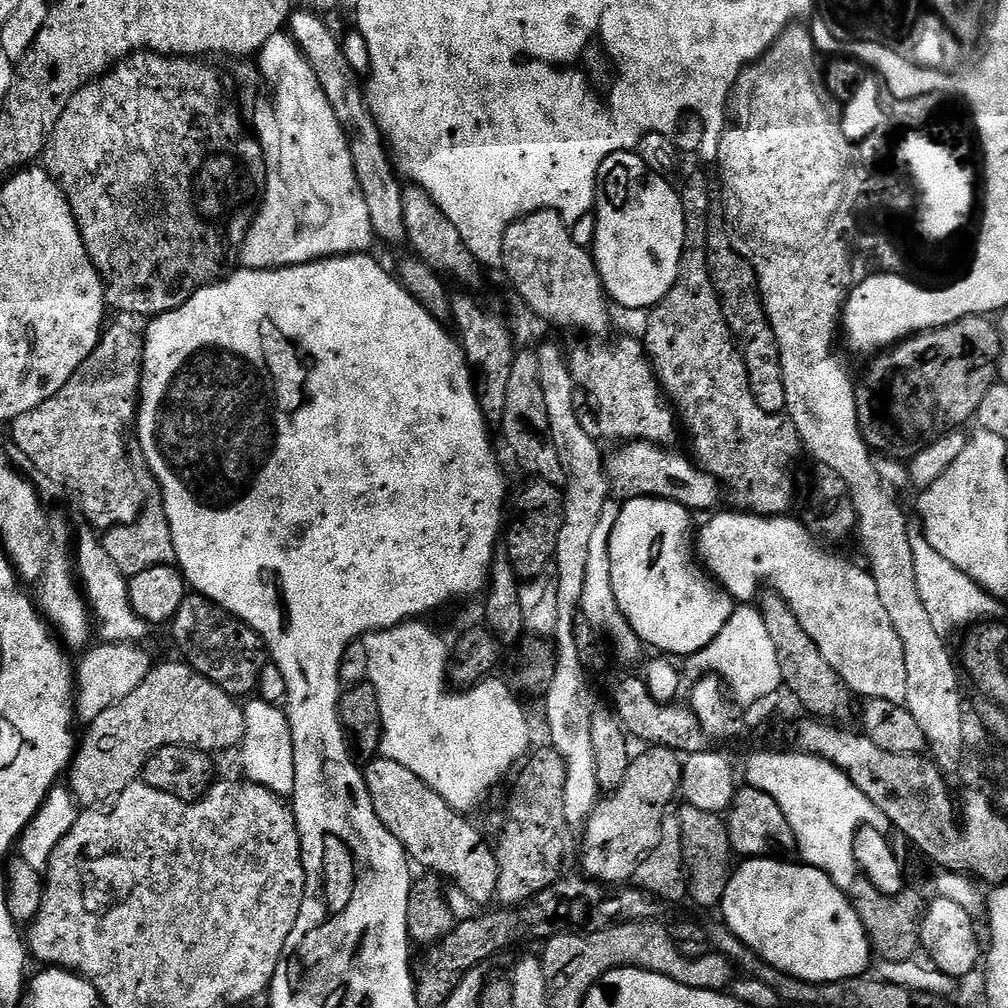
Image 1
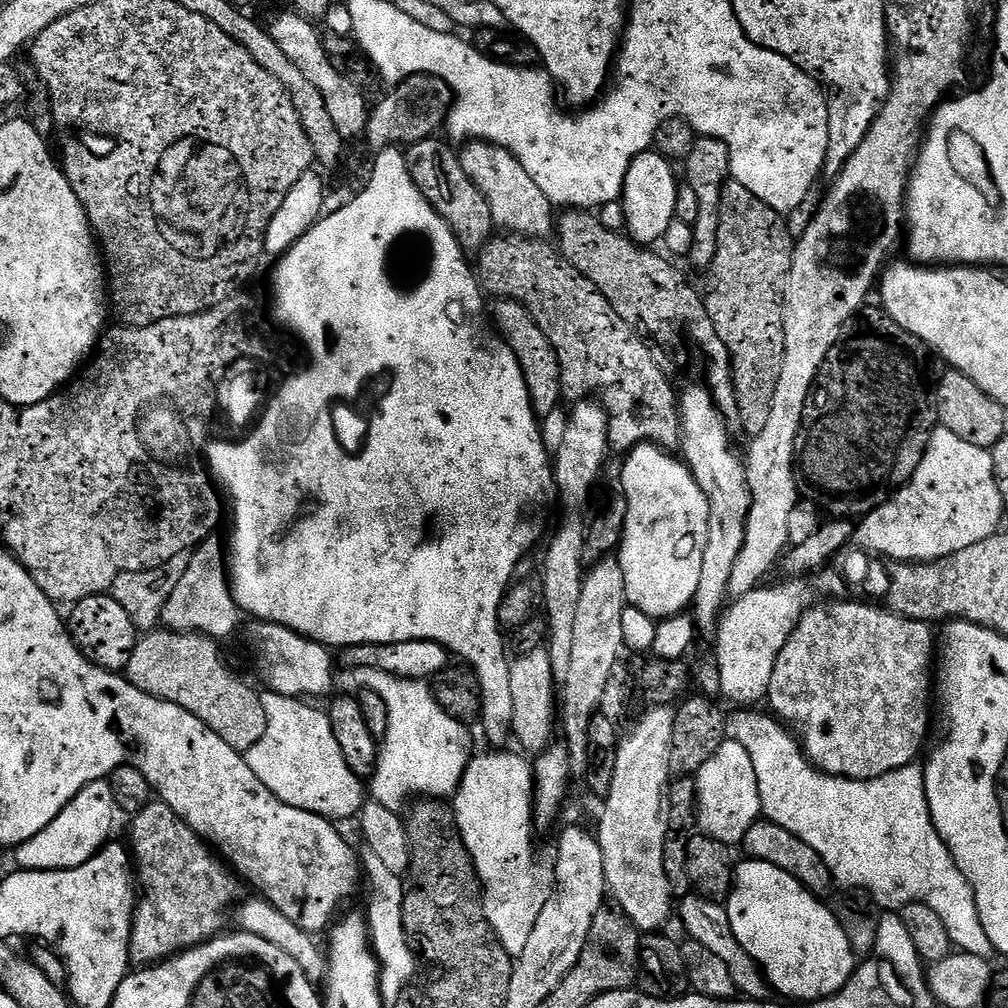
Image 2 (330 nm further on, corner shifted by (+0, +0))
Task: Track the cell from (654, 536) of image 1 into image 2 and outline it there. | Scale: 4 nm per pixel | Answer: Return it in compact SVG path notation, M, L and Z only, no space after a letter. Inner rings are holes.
M639 444L638 447L627 453L625 460L628 461L624 464L624 487L622 487L622 493L628 503L628 509L626 510L624 534L618 547L618 559L625 575L627 603L653 618L679 616L687 609L684 608L687 604L689 607L695 601L698 582L702 578L702 558L706 554L706 534L708 533L708 523L710 522L710 506L708 505L707 494L702 490L700 483L696 481L696 475L692 473L687 463L680 458L675 460L672 456L675 455L671 451L659 448L657 444Z

